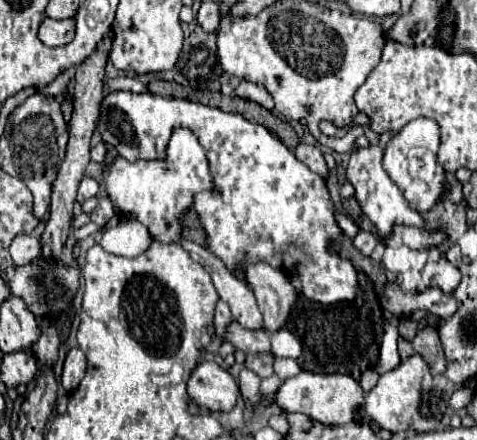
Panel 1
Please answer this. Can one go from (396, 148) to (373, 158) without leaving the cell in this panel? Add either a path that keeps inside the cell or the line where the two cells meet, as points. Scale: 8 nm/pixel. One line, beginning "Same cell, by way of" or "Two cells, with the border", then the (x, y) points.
Two cells, with the border (384, 150), (383, 167), (385, 171), (397, 184), (409, 205), (415, 211), (422, 214)

